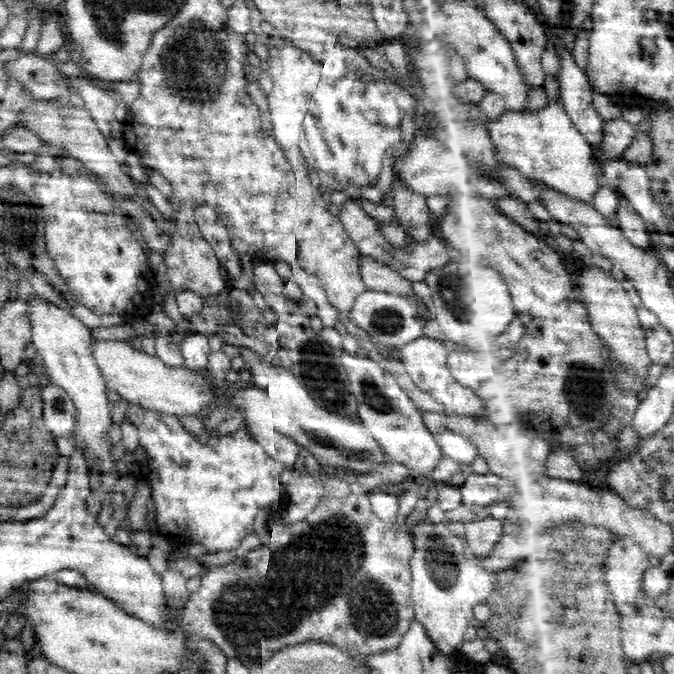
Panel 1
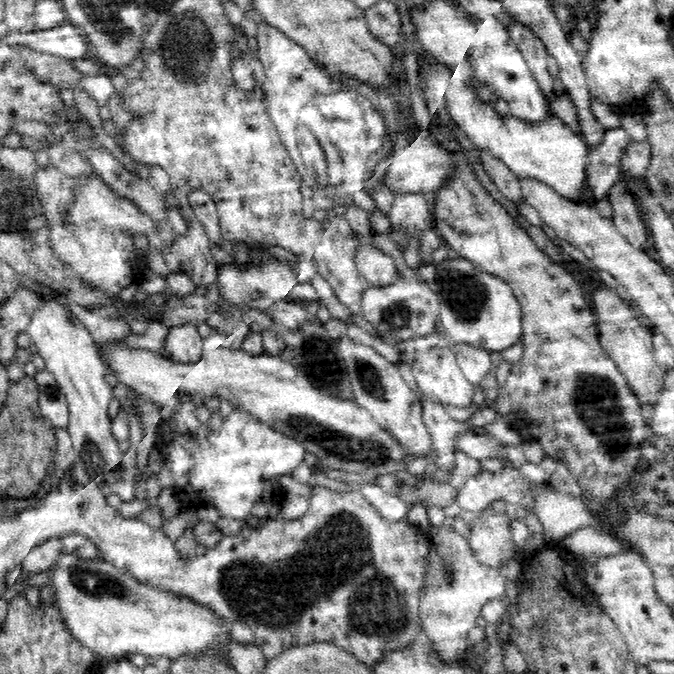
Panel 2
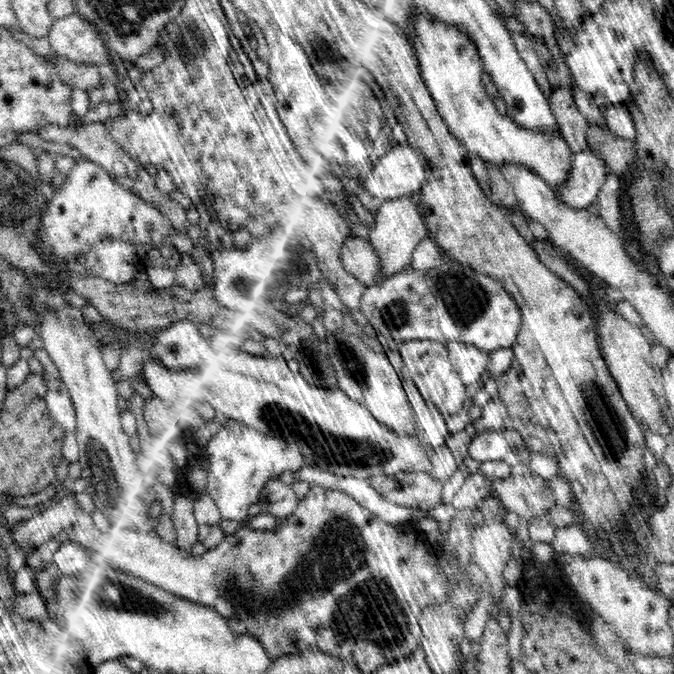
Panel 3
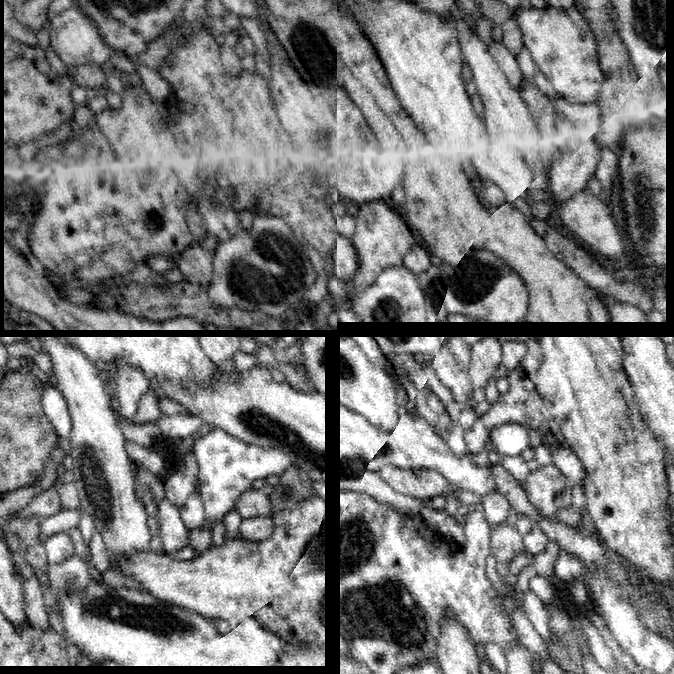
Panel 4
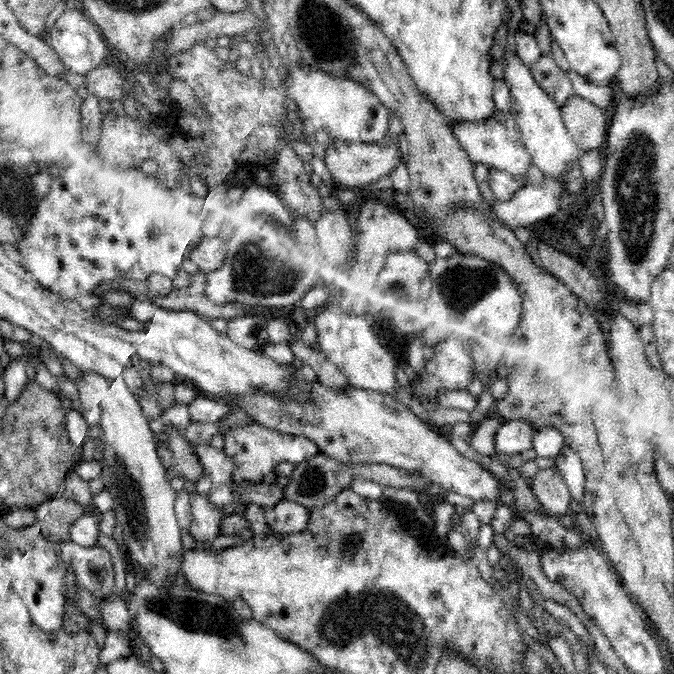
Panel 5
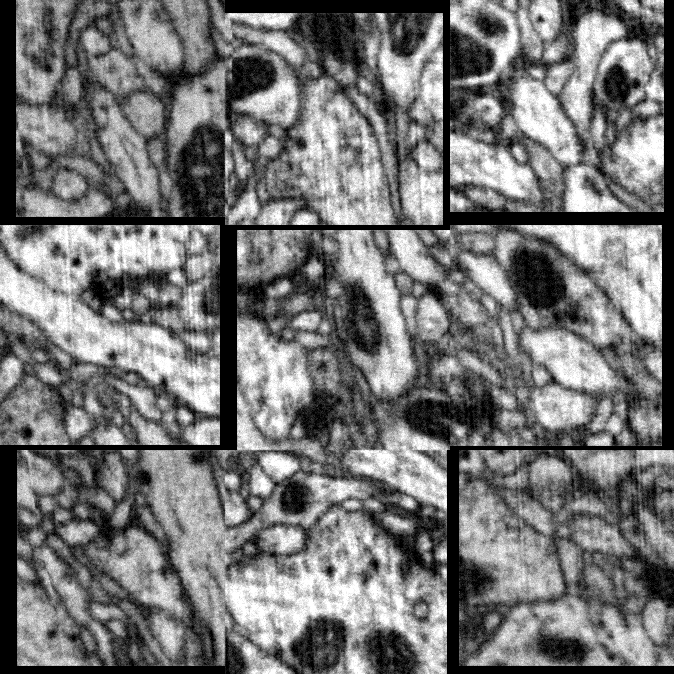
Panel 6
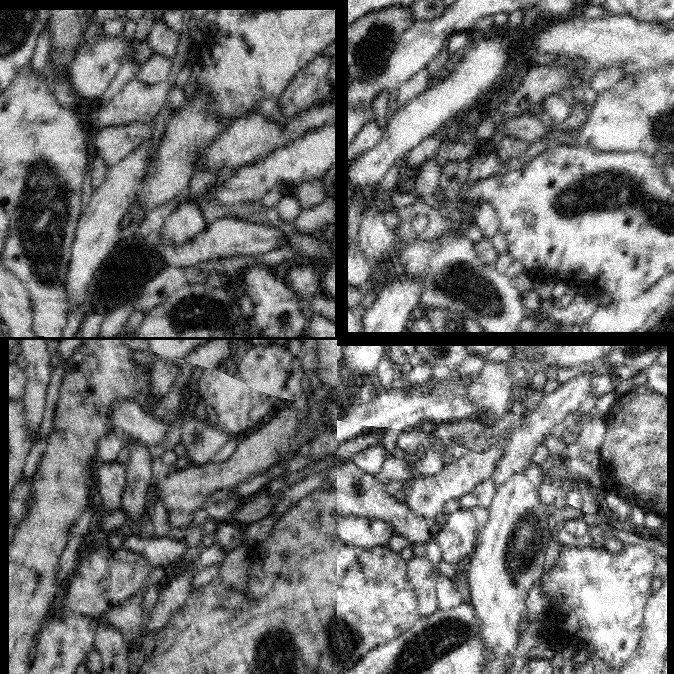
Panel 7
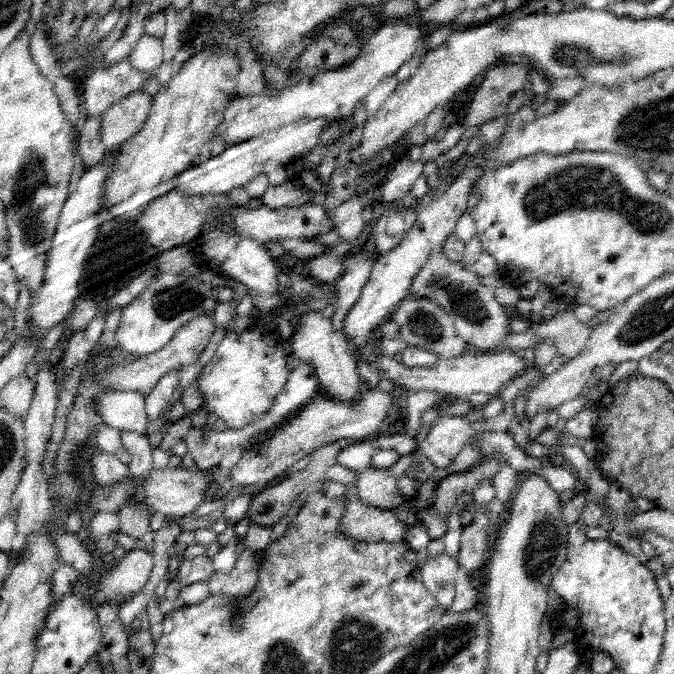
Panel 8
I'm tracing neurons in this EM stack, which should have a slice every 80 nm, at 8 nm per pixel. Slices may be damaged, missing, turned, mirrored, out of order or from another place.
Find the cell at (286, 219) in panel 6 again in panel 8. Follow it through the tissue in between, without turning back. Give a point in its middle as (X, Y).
(124, 411)

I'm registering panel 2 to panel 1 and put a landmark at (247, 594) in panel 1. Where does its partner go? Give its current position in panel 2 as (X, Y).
(255, 564)

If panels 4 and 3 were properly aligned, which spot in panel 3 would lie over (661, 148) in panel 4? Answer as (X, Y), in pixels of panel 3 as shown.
(657, 169)

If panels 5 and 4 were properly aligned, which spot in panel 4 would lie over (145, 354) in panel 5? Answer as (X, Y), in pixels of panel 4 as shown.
(119, 364)

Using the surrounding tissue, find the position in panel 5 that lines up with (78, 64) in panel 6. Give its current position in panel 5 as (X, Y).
(511, 66)

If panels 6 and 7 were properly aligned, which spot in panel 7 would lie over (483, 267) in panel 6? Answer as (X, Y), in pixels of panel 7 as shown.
(428, 35)

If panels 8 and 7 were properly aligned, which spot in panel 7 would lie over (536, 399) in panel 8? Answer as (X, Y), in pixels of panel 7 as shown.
(542, 412)

